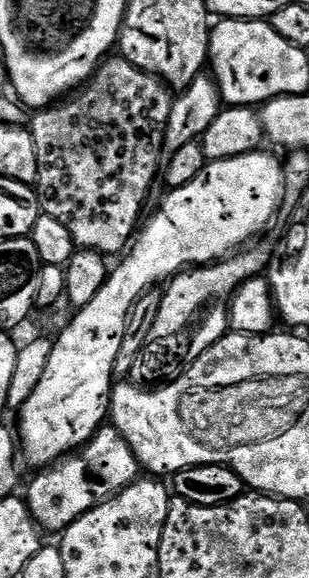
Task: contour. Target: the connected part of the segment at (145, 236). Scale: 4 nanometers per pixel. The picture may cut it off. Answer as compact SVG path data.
M259 149L240 157L215 163L207 162L196 181L188 181L188 185L173 188L169 192L170 196L159 205L158 212L150 220L147 218L144 226L137 232L125 256L127 259L115 271L113 268L107 274L100 293L96 293L96 297L92 297L88 305L77 308L68 329L64 329L53 340L54 348L48 357L48 365L44 365L44 377L40 377L40 385L36 385L32 397L28 397L28 401L20 409L19 415L22 416L18 419L18 427L16 426L21 458L25 462L27 459L34 469L45 469L85 447L107 422L110 393L116 382L116 353L120 353L126 322L136 300L145 292L173 279L183 269L217 263L218 260L235 254L243 245L257 240L254 238L273 221L278 206L284 203L286 172L280 159L278 163L276 156L265 155L264 152L265 150Z

